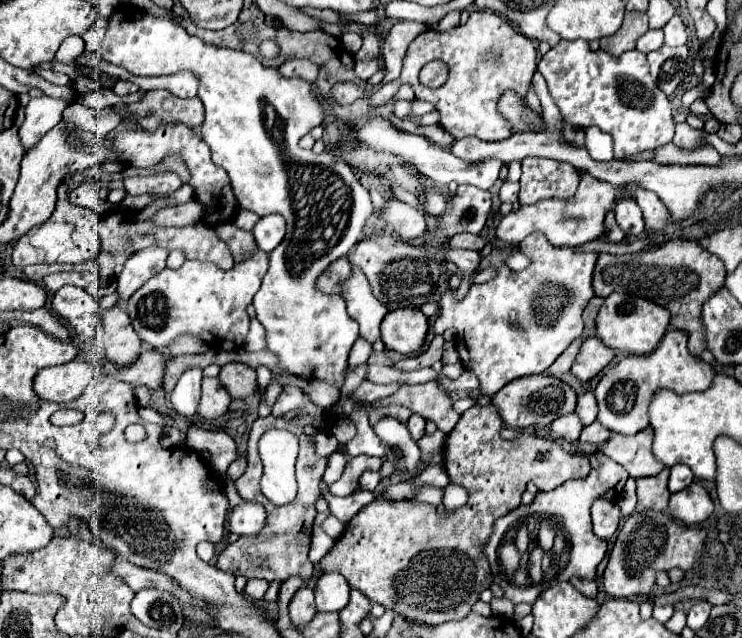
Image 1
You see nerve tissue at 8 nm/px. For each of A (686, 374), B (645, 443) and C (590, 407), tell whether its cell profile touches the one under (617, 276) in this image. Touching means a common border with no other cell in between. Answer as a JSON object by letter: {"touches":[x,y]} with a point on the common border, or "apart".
{"A":{"touches":[687,341]},"B":"apart","C":"apart"}

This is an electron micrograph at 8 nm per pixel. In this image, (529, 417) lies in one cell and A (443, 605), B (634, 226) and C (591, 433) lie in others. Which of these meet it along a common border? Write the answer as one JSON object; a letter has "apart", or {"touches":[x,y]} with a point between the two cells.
{"A":{"touches":[498,413]},"B":"apart","C":"apart"}

